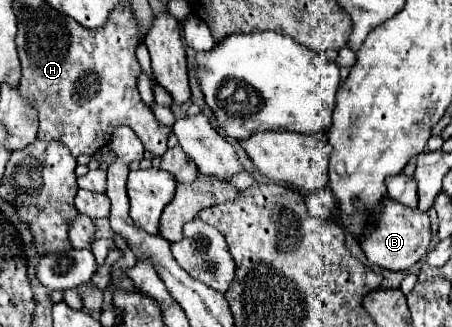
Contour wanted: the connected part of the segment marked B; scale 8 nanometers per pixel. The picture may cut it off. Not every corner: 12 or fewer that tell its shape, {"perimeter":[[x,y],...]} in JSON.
{"perimeter":[[384,197],[360,241],[370,263],[410,269],[426,255],[430,219]]}

